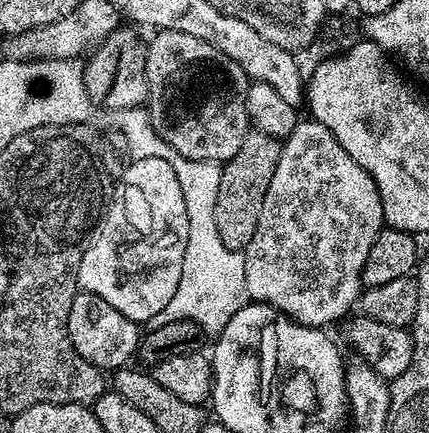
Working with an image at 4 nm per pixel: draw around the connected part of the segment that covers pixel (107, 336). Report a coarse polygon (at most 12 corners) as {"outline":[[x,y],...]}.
{"outline":[[91,292],[68,314],[76,354],[103,370],[127,367],[139,321]]}

